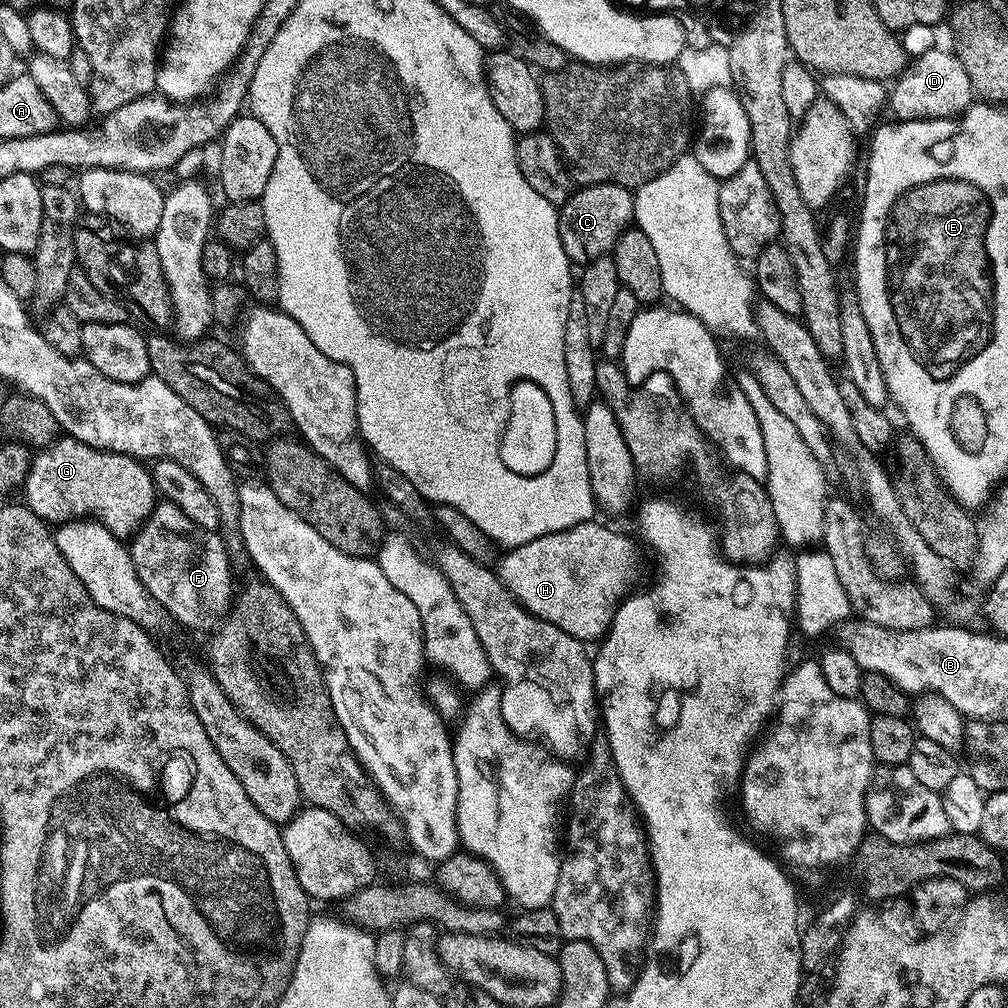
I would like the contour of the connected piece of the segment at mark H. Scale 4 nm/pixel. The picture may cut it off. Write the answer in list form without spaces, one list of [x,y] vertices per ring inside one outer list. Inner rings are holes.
[[[591,520],[576,524],[564,532],[543,535],[533,542],[507,549],[498,564],[495,563],[494,566],[499,582],[532,616],[558,626],[560,630],[585,644],[590,644],[592,640],[596,642],[603,639],[608,632],[617,606],[629,591],[628,578],[632,562],[632,546],[629,540],[597,522]]]

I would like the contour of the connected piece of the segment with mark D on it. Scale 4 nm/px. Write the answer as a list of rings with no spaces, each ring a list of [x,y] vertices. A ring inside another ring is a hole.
[[[937,46],[915,57],[901,75],[895,78],[887,93],[886,108],[896,115],[893,117],[897,121],[947,120],[959,117],[973,104],[974,93],[966,66],[962,66],[955,51],[947,52],[943,46]]]

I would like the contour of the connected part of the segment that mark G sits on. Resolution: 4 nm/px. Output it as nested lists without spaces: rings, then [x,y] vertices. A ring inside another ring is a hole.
[[[70,435],[56,438],[48,447],[39,449],[33,455],[28,477],[22,485],[23,503],[30,511],[38,514],[49,525],[59,526],[70,520],[91,518],[98,521],[106,530],[121,538],[128,538],[148,519],[149,513],[158,503],[158,493],[152,483],[152,473],[135,456],[124,456],[121,452],[107,452],[101,448],[91,448]]]

